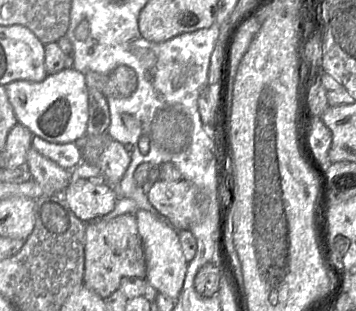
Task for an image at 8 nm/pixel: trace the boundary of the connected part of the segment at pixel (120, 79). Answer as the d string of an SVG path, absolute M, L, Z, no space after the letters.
M118 66L108 75L90 71L85 78L88 88L96 88L105 97L127 98L137 86L135 72L126 66Z

